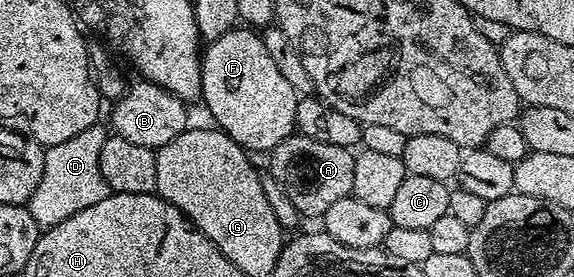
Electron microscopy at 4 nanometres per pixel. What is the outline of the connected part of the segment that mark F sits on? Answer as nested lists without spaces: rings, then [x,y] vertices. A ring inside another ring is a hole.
[[[235,28],[205,47],[201,101],[206,102],[207,112],[214,117],[213,125],[236,140],[243,150],[269,152],[295,133],[299,97],[276,68],[275,61],[262,43],[261,33],[250,28]]]

